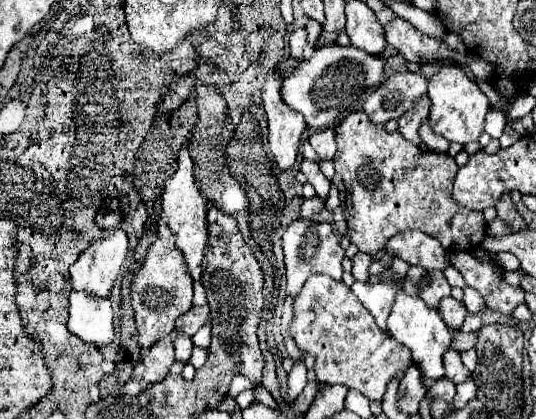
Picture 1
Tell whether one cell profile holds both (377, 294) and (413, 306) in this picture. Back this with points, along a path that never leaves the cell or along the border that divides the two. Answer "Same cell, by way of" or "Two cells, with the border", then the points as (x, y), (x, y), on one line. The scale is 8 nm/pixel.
Two cells, with the border (380, 282), (386, 286), (391, 286), (395, 290), (395, 300), (392, 300), (391, 312), (386, 320), (388, 334)

